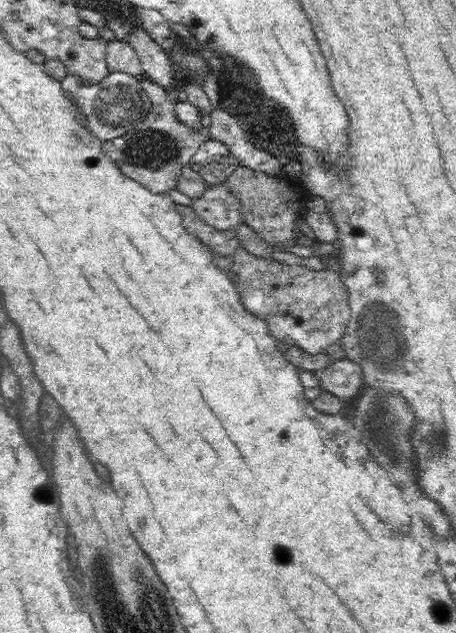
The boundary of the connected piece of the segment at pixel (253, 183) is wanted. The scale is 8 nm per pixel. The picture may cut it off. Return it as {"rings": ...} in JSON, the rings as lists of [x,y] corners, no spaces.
{"rings":[[[238,166],[225,181],[229,192],[239,201],[240,213],[248,224],[267,242],[287,248],[296,244],[300,225],[306,221],[306,204],[309,195],[299,176],[287,177],[263,174],[249,167]]]}

